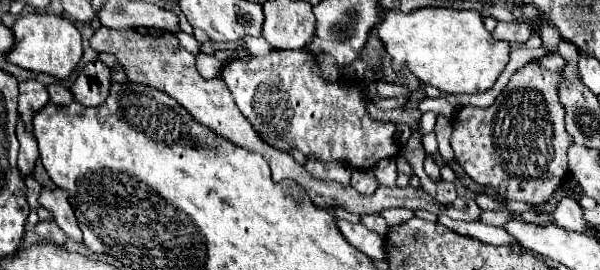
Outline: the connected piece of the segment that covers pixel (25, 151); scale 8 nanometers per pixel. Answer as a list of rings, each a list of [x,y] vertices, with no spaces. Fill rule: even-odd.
[[[19,118],[17,122],[17,138],[19,138],[19,172],[23,176],[31,174],[31,170],[35,168],[35,160],[39,158],[39,150],[37,150],[37,142],[31,134],[31,130],[25,126],[25,122]]]

